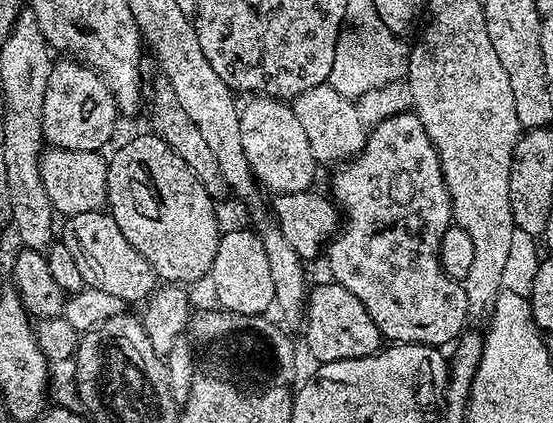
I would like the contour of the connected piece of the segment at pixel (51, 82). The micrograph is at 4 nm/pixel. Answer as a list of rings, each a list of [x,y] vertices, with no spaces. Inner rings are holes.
[[[71,57],[53,62],[46,81],[46,101],[42,101],[42,133],[49,148],[100,151],[111,141],[116,119],[116,102],[99,73]]]

